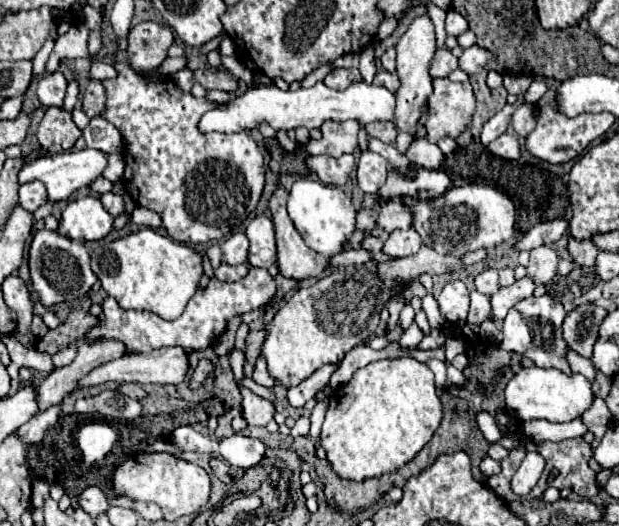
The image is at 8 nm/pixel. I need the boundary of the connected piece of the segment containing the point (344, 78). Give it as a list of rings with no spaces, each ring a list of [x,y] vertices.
[[[347,67],[347,69],[335,69],[335,71],[331,71],[327,77],[325,77],[325,85],[329,85],[331,89],[345,89],[345,87],[349,87],[353,81],[359,81],[361,79],[361,75],[359,75],[359,71],[357,69],[353,69],[353,67]]]

